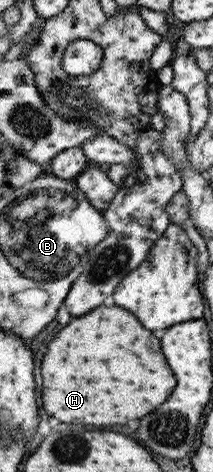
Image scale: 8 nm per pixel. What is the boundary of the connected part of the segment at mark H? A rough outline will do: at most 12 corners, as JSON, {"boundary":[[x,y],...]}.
{"boundary":[[125,308],[71,320],[41,362],[43,410],[127,424],[175,376]]}

